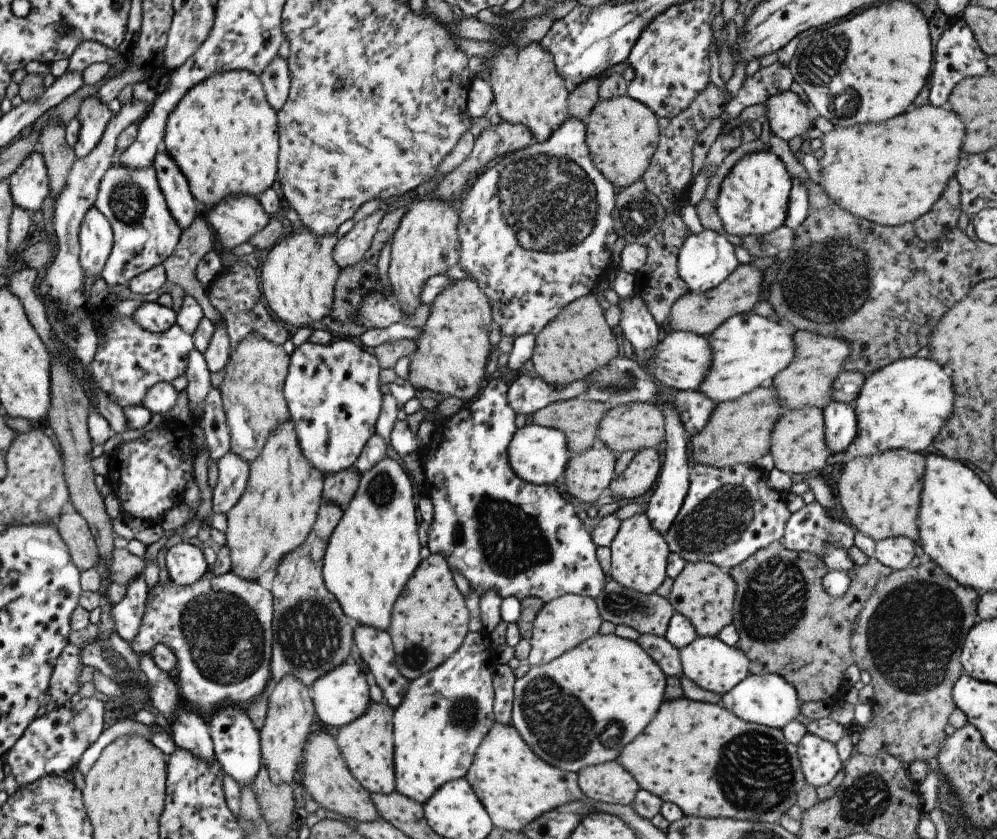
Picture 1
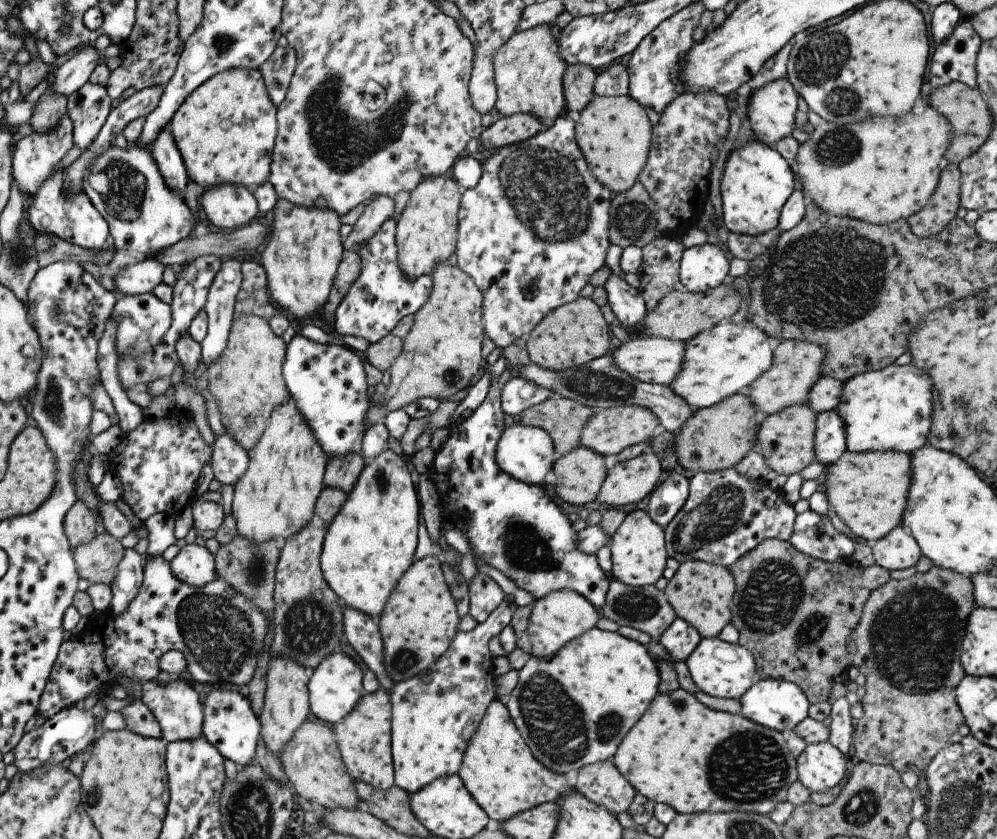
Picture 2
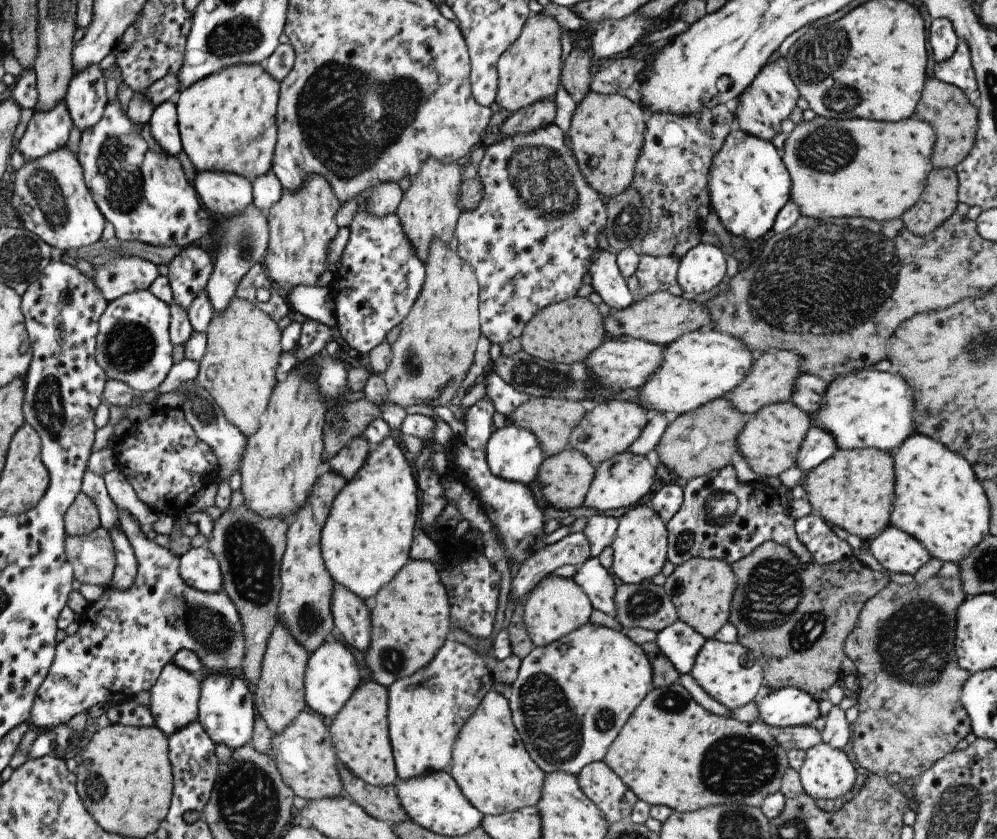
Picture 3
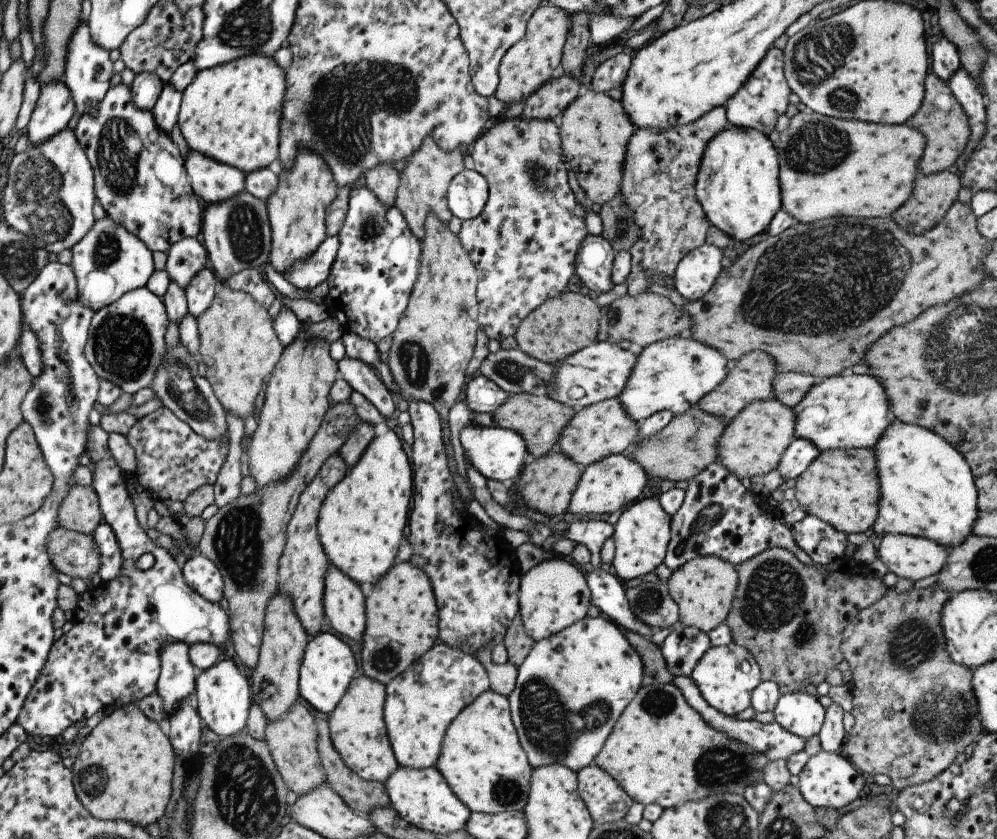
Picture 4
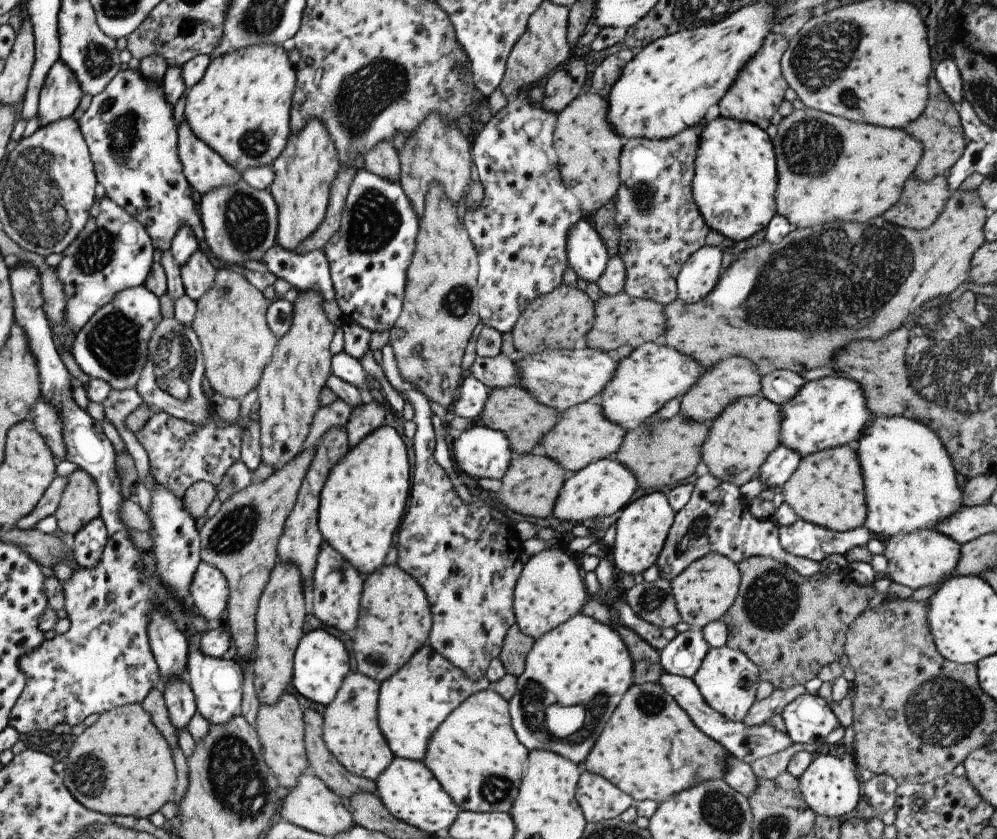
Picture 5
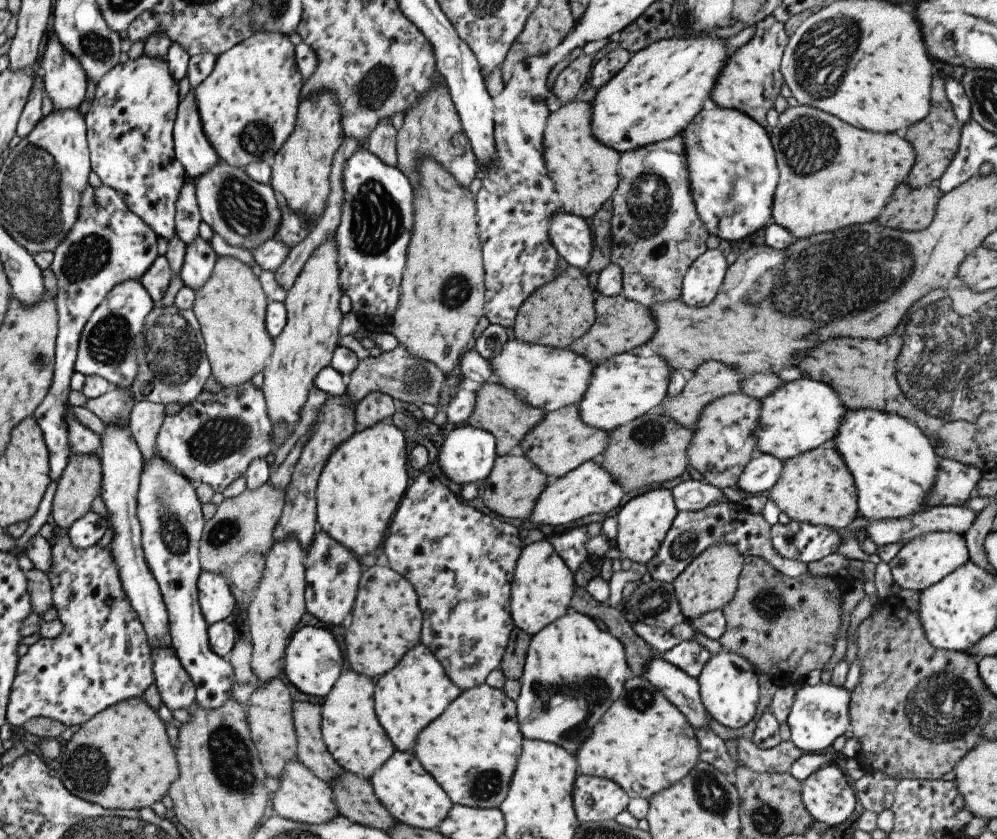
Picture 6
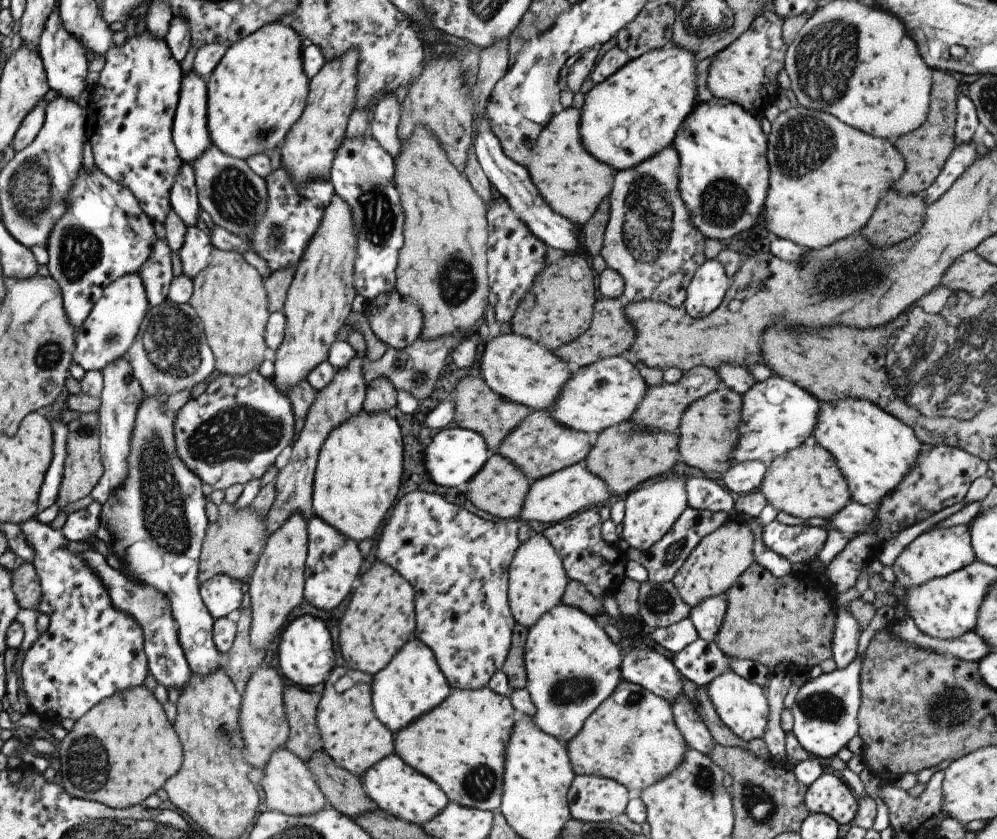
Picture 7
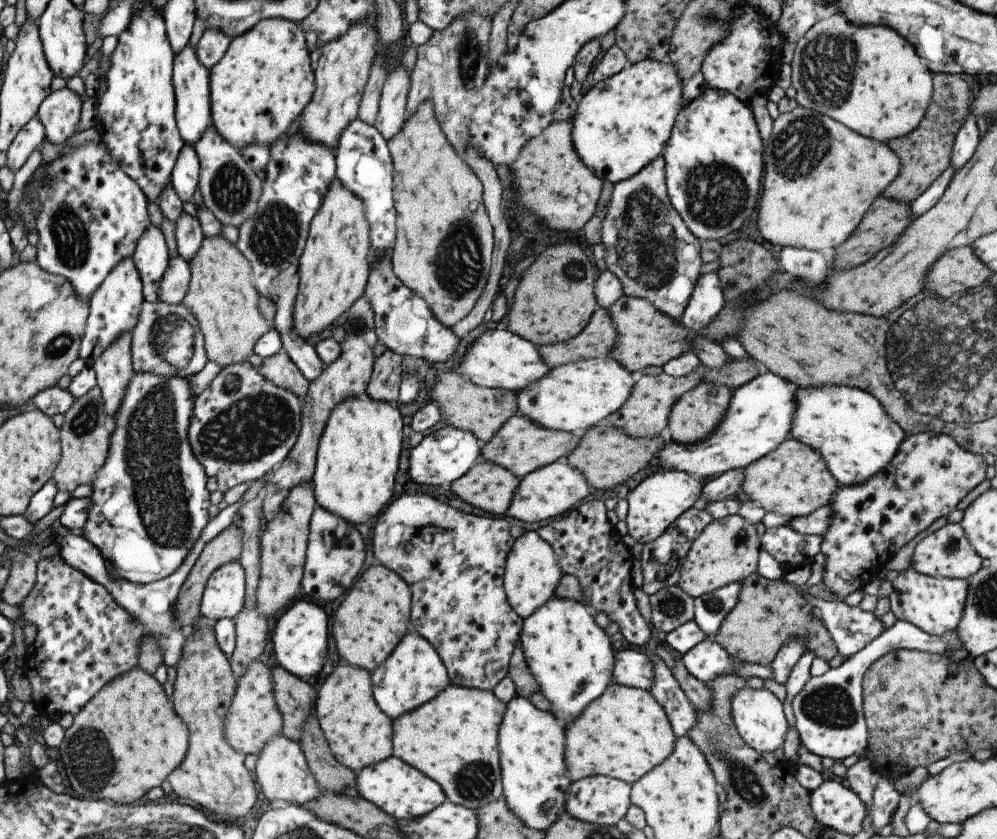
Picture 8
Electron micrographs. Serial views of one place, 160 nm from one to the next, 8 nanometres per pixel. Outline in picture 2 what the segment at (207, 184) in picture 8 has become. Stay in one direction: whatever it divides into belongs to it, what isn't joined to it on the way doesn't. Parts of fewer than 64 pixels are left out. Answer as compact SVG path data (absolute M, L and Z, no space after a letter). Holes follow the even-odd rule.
M235 257L222 260L208 288L203 308L207 319L206 335L198 342L200 360L206 366L218 359L226 345L230 324L234 319L235 297L242 279L240 264L241 259Z

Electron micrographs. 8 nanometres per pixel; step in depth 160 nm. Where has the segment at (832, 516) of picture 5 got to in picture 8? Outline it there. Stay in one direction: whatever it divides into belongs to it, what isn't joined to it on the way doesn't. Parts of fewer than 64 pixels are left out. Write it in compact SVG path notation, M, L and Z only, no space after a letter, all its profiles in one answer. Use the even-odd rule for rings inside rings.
M791 438L782 440L772 451L750 462L743 470L740 498L759 503L765 512L775 512L789 519L808 515L816 508L829 504L832 492L838 486L821 455L810 446Z

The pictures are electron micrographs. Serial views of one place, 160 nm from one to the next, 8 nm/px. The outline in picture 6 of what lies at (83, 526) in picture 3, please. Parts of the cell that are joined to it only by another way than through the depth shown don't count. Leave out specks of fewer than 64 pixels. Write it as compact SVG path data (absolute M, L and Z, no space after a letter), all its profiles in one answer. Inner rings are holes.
M75 454L75 456L70 456L56 483L57 490L53 496L50 514L53 517L53 526L61 530L67 530L71 528L71 524L75 523L75 520L79 520L83 514L91 511L91 502L99 496L101 468L98 456L94 454L89 454L89 456Z

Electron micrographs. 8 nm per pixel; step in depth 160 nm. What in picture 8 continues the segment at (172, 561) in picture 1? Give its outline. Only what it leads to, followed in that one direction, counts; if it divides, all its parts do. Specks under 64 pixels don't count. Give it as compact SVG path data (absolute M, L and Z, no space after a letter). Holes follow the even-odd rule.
M238 560L216 568L202 590L200 614L209 620L233 619L243 608L244 584L244 572Z

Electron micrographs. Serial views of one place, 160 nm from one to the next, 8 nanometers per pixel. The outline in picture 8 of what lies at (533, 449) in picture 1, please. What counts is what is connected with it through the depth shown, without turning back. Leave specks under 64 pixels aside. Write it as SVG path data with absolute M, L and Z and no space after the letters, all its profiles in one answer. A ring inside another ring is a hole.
M446 424L444 428L427 434L415 448L411 448L408 462L409 478L419 485L447 487L481 460L480 445L470 432Z

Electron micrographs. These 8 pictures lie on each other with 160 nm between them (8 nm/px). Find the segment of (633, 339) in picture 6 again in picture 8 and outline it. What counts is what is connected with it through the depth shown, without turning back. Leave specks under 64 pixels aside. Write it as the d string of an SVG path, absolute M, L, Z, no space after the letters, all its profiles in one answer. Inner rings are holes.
M597 307L585 328L570 339L537 345L539 356L548 369L580 360L601 358L614 346L616 330L606 309Z

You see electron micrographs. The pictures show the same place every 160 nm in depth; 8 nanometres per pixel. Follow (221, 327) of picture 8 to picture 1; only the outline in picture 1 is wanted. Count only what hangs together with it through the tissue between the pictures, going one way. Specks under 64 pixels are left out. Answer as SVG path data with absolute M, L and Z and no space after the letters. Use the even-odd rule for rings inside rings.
M245 335L229 353L223 367L223 380L217 390L230 434L230 451L250 463L255 460L268 434L278 424L289 419L289 411L282 388L289 364L288 354L281 345L272 343L259 335Z

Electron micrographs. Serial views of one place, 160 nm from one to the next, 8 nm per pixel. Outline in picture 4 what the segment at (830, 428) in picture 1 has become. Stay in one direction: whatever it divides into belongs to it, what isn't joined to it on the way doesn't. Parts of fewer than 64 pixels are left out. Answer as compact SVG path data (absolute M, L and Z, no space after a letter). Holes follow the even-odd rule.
M794 438L785 448L776 470L787 485L791 484L817 458L818 454L818 449L811 442L803 438Z

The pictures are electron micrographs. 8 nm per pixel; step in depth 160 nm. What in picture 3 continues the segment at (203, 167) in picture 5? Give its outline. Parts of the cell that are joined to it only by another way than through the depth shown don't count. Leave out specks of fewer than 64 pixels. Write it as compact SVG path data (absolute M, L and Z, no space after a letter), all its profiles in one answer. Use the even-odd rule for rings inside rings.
M197 171L192 188L214 221L241 214L252 203L249 180L222 171Z

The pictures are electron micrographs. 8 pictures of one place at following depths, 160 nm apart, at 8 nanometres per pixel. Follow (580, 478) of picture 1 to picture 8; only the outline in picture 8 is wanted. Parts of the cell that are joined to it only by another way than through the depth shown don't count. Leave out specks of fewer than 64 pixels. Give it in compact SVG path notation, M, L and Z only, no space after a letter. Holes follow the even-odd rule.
M479 460L462 477L450 483L448 490L463 502L467 502L467 504L471 504L471 506L475 506L479 510L485 510L488 515L501 516L501 514L506 515L507 507L518 482L519 479L516 479L505 468Z

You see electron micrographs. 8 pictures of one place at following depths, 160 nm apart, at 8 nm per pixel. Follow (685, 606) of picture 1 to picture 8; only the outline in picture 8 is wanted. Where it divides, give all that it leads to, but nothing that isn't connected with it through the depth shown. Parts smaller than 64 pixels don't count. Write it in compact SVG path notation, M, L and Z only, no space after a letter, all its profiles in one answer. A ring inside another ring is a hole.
M738 514L726 516L721 520L712 519L690 544L687 554L680 564L680 573L676 585L695 599L730 582L743 580L746 576L756 572L759 550L760 544L756 535L756 528L752 524L747 524Z

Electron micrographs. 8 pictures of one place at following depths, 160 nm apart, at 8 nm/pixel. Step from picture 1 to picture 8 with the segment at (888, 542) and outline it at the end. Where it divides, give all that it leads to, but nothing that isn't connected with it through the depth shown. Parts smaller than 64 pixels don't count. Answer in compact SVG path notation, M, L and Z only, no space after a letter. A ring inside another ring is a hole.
M945 523L914 546L909 567L930 577L966 579L981 567L981 559L967 542L959 523Z

